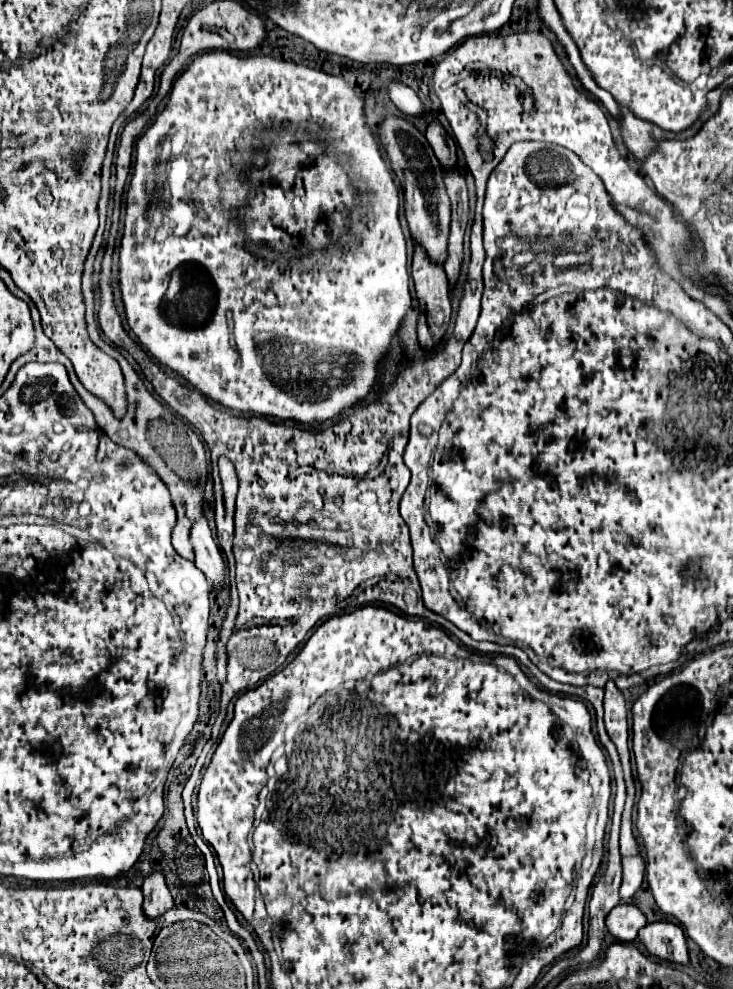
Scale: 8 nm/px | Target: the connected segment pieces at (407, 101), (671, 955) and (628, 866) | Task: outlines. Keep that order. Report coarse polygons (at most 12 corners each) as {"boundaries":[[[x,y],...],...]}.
{"boundaries":[[[398,80],[388,82],[388,96],[406,116],[420,116],[416,92]],[[672,922],[638,932],[650,954],[688,964],[686,936]],[[622,856],[620,898],[630,900],[642,884],[644,860]]]}

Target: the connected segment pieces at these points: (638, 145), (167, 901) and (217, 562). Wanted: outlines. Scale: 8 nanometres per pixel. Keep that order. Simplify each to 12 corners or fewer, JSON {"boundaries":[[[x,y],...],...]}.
{"boundaries":[[[620,104],[620,130],[636,158],[654,152],[658,140],[694,136],[702,122],[670,134]],[[152,872],[142,884],[144,914],[158,918],[174,906],[164,874]],[[206,516],[196,518],[190,542],[194,564],[220,588],[224,560]]]}

